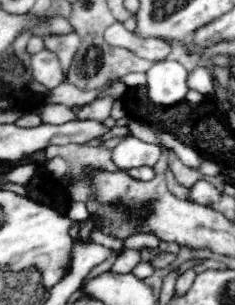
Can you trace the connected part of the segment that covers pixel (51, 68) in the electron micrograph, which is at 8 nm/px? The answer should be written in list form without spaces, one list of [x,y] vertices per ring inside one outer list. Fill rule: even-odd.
[[[42,50],[34,54],[30,70],[32,70],[32,78],[44,84],[48,90],[54,90],[64,82],[64,72],[58,62],[58,56],[54,56],[54,52],[50,50]]]

